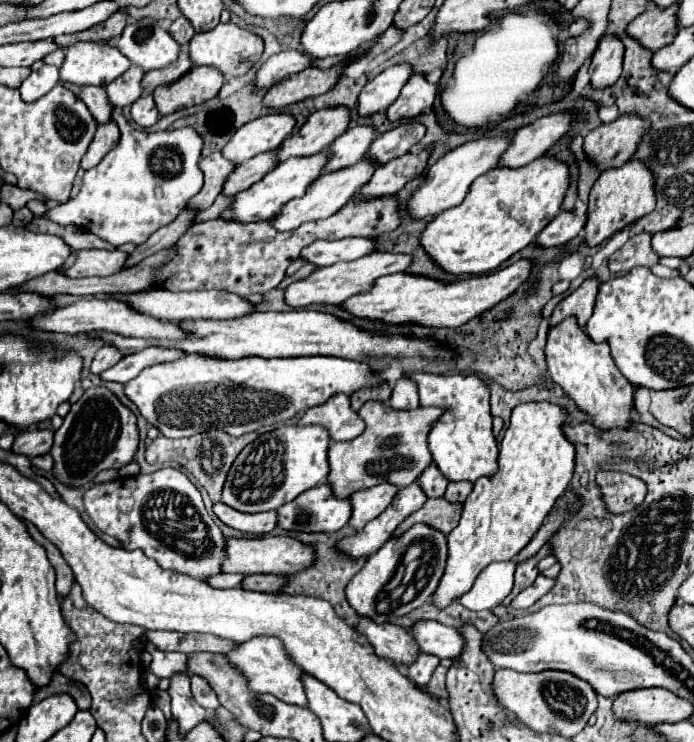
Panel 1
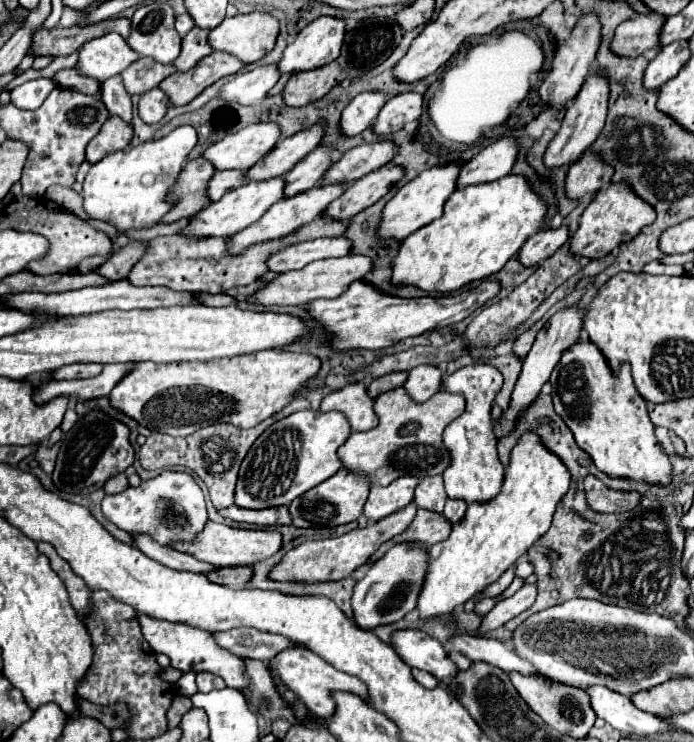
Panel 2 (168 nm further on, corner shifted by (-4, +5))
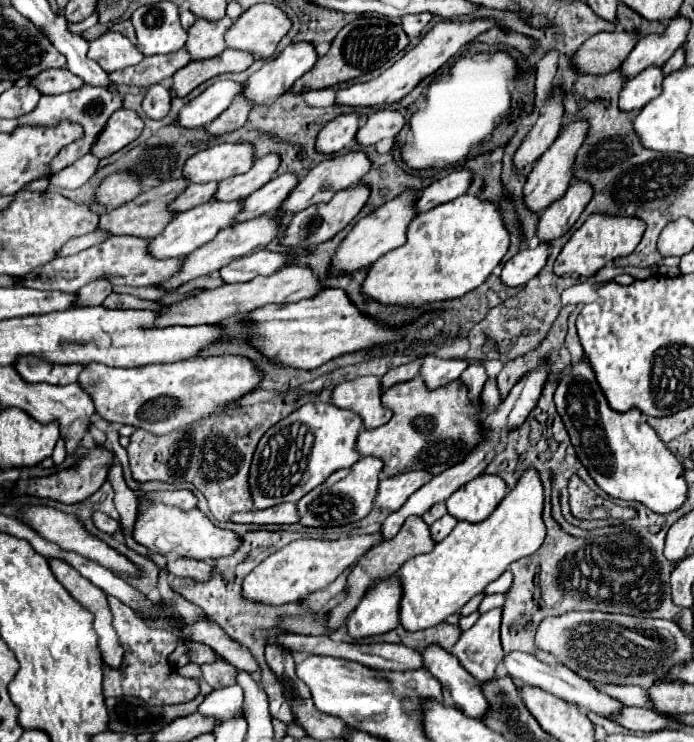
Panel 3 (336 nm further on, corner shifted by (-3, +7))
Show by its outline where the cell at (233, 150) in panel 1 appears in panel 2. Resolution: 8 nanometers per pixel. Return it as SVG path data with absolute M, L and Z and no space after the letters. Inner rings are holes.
M257 122L239 130L235 134L225 136L221 142L215 142L203 152L203 158L213 164L215 170L249 170L249 166L257 164L279 140L279 126L273 122Z

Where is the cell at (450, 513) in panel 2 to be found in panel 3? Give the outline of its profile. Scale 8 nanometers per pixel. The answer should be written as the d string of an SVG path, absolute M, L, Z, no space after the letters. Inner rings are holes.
M444 514L440 520L436 520L436 522L430 526L432 538L434 538L436 542L440 542L442 538L446 538L446 536L452 532L452 528L456 526L456 522L458 522L458 520L452 520L450 514Z

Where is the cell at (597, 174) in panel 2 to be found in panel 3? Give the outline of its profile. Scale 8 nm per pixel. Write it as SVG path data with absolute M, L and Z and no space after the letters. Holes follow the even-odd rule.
M576 180L570 184L562 198L554 200L542 214L538 224L540 242L552 242L566 234L570 226L578 220L586 204L592 200L592 184L586 180Z

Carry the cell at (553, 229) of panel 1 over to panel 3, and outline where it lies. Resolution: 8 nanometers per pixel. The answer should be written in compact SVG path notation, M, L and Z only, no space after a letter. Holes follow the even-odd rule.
M540 242L538 246L522 246L514 258L510 258L502 268L502 282L506 286L524 286L532 280L544 266L550 254L550 244Z

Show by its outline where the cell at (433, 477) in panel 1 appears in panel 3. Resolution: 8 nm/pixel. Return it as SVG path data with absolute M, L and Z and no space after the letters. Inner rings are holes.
M438 502L438 504L434 504L428 512L424 512L424 516L422 516L422 520L430 526L432 522L436 522L440 516L444 516L446 514L446 504L444 502Z

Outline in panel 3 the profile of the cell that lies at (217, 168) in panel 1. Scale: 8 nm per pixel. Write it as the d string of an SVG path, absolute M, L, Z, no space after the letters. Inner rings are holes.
M180 176L176 180L166 180L162 184L158 184L156 188L140 194L136 200L114 208L110 212L106 212L104 216L100 216L100 228L108 230L116 236L124 236L124 234L132 234L132 236L140 236L140 238L156 238L172 220L178 212L170 210L170 204L188 188L190 180L186 176Z

